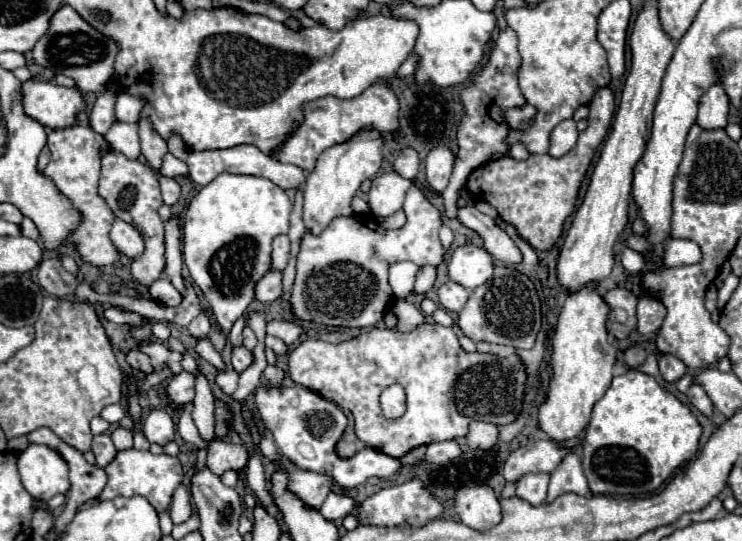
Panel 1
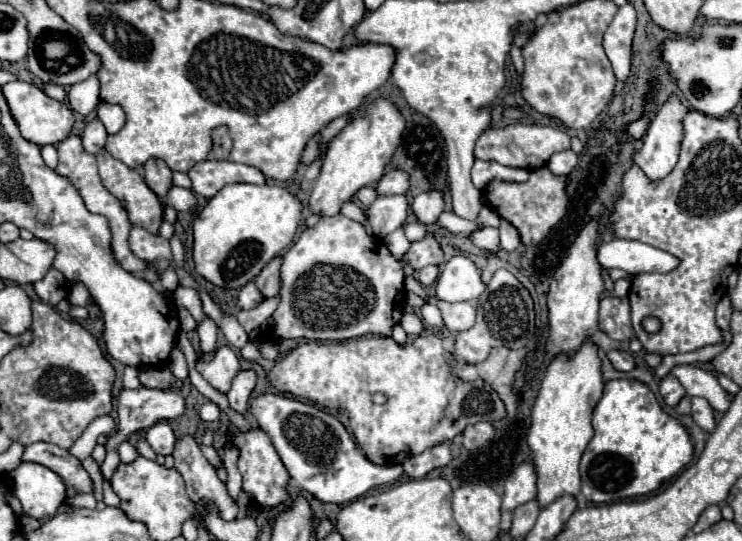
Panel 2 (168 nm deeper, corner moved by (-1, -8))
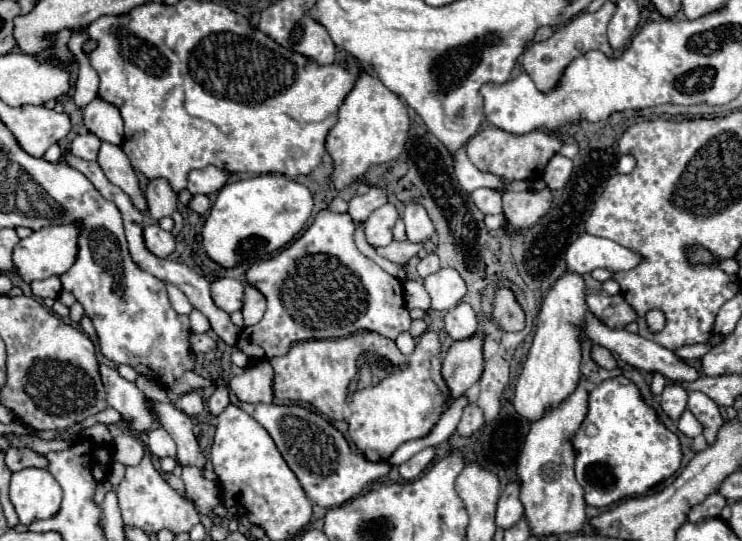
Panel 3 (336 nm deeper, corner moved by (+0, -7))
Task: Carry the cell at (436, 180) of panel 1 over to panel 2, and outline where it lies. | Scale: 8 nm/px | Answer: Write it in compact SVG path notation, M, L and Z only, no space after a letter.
M434 191L420 193L420 195L414 197L410 209L412 209L414 217L418 219L418 223L430 225L444 211L444 201L442 201L442 195L440 193L434 193Z

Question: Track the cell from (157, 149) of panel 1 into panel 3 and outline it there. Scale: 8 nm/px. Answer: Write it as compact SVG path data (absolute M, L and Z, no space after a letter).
M161 178L149 180L145 198L147 198L149 218L153 218L153 220L171 216L177 210L177 194L173 192L173 188L169 188L167 180L161 180Z

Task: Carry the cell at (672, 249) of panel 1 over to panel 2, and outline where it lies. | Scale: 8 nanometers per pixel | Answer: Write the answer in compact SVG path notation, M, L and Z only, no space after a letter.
M612 239L610 243L600 243L596 247L598 263L604 269L622 269L630 275L656 271L656 273L668 273L670 269L678 267L678 259L662 249L654 249L640 241L624 241L624 239Z

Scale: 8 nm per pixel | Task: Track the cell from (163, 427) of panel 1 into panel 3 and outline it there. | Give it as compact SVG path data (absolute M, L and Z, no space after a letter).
M161 426L155 428L155 430L149 430L147 436L149 436L147 448L153 456L157 456L157 458L165 458L165 456L175 458L175 442Z

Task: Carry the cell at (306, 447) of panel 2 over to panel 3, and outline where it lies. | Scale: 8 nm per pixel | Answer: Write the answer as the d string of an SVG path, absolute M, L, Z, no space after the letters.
M239 404L249 416L253 416L275 440L277 450L299 478L307 498L323 508L341 506L343 502L361 494L361 490L383 476L389 474L389 462L371 462L365 456L353 452L345 436L323 416L297 406L281 404Z

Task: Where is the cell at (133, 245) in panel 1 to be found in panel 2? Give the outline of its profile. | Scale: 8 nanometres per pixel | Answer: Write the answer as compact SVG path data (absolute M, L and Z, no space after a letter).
M132 227L130 231L130 247L136 257L144 261L156 261L156 259L170 259L170 243L168 239L160 235L152 235L142 227Z

